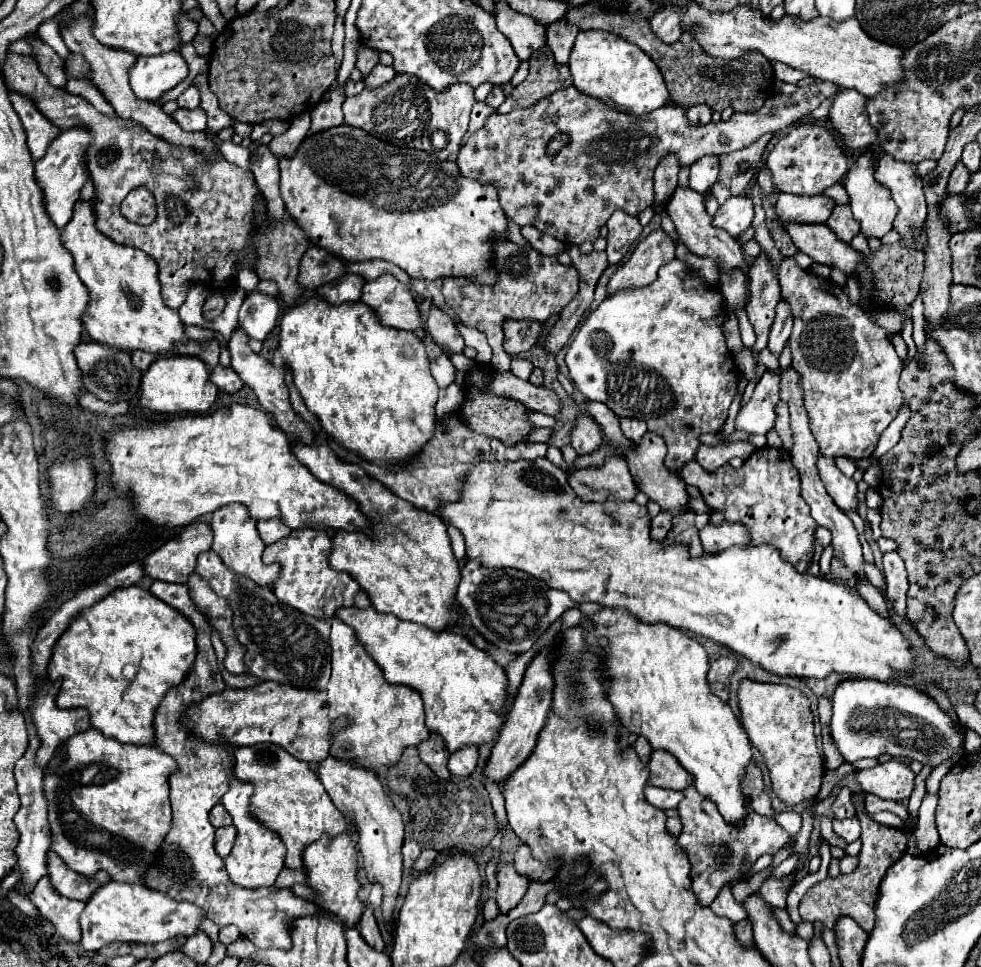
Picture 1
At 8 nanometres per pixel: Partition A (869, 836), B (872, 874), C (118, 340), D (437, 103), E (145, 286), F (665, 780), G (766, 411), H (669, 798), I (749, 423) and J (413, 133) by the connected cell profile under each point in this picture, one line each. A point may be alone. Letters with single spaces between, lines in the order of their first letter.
A B
C E
D J
F
G I
H

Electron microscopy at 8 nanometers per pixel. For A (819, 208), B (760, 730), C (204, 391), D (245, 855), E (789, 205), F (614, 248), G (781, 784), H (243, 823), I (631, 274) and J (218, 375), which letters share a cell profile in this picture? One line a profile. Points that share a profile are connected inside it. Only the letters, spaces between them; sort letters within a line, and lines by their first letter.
A E
B G
C
D H
F
I
J

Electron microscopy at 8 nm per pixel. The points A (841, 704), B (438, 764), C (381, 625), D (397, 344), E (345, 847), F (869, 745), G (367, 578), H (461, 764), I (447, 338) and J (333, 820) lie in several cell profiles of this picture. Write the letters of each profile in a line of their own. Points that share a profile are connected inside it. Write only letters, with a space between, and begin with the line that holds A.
A F
B
C
D
E
G
H
I
J

